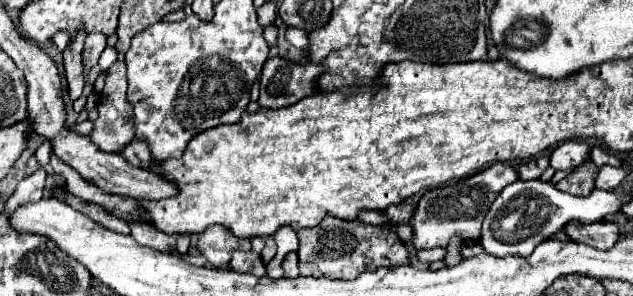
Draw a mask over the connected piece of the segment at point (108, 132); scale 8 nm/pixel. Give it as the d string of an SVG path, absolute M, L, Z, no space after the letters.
M118 60L108 69L106 85L102 89L100 101L98 101L98 119L94 121L94 129L88 135L94 145L102 151L112 151L120 153L132 139L134 139L134 123L132 123L132 105L127 101L128 82L126 77L126 65L122 60Z

